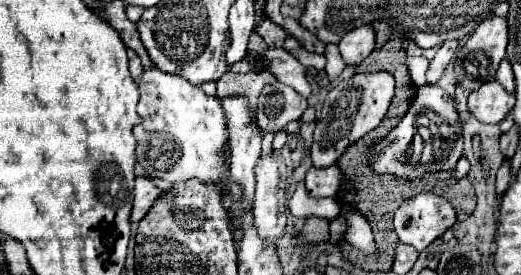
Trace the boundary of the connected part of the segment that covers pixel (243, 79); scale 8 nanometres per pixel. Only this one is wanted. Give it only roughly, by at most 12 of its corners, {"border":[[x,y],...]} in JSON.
{"border":[[268,70],[248,74],[226,72],[216,82],[216,98],[244,94],[256,122],[256,102],[262,88],[278,82]]}

